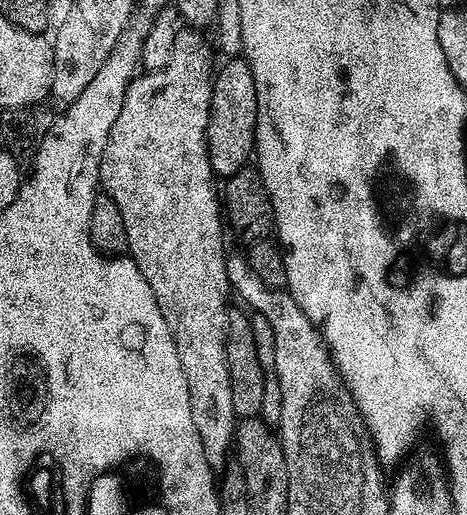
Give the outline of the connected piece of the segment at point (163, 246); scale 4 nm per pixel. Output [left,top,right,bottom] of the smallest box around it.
[100,30,238,470]

